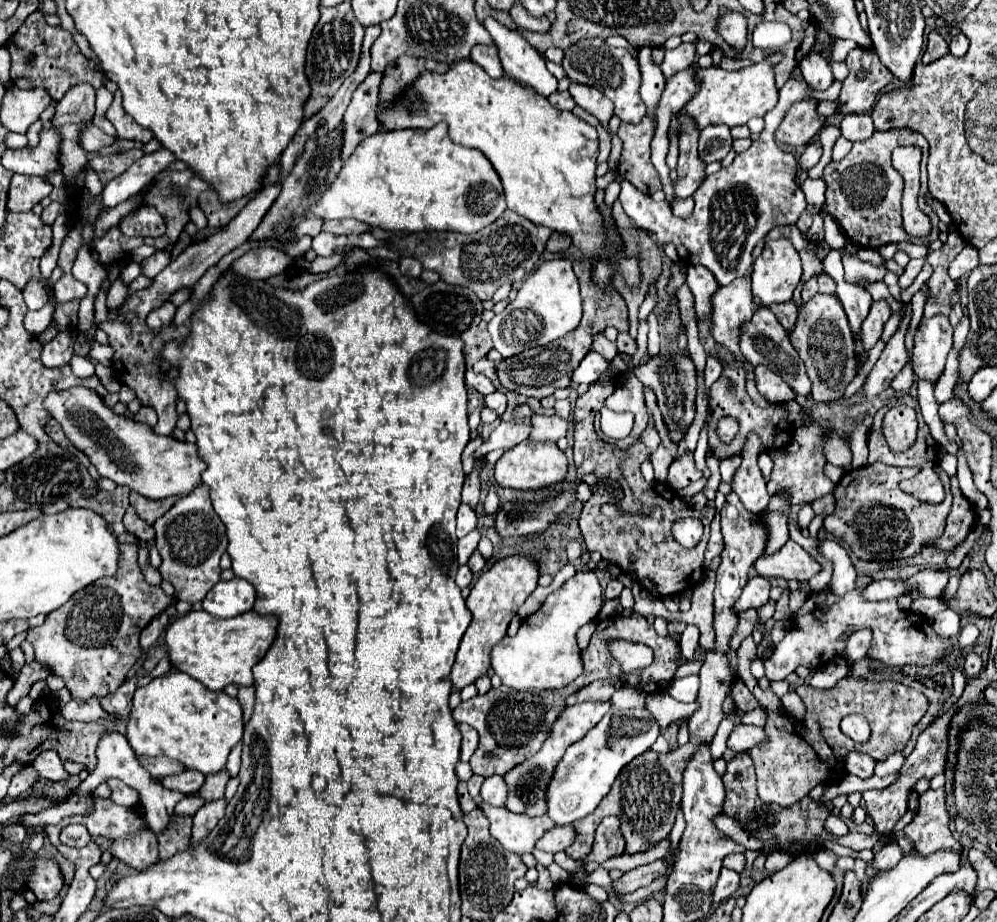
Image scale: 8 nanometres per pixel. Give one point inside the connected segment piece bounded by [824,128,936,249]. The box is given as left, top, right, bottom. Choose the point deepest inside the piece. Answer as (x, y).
(867, 221)

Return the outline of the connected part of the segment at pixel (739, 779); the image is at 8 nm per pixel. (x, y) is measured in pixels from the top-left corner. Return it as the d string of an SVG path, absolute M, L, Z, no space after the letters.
M740 753L736 755L736 759L732 759L728 763L728 771L726 775L722 777L724 781L724 787L726 787L726 803L724 803L724 813L730 815L730 817L736 817L740 821L740 825L744 827L744 831L752 833L754 837L762 839L766 843L766 849L762 853L772 853L772 845L782 845L782 847L788 847L792 845L794 841L800 841L804 843L806 849L816 849L820 839L830 839L830 841L838 841L840 845L846 845L846 847L852 847L856 851L862 851L862 849L872 849L876 845L876 835L868 837L868 835L862 835L862 833L854 833L854 835L844 835L844 837L832 837L830 833L826 833L824 829L824 821L826 817L830 815L830 811L820 805L820 811L818 811L818 805L816 801L804 797L802 801L790 805L790 807L780 807L780 805L764 805L756 793L756 783L754 783L754 771L752 771L752 761L748 761L748 755L746 753Z

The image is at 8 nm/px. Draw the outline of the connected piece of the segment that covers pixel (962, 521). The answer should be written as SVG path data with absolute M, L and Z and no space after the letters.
M951 477L950 484L952 495L954 495L954 505L952 505L952 511L948 515L948 521L946 521L946 531L936 541L936 547L940 547L940 549L952 549L952 547L956 547L958 543L962 543L966 539L966 535L976 525L974 507L962 495L962 491L958 487L958 479Z

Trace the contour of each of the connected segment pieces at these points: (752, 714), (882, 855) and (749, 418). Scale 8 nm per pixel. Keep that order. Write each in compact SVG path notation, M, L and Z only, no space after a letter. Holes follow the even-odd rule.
M764 709L746 711L746 713L740 717L740 723L742 723L742 725L756 725L756 727L762 727L762 725L764 725Z
M888 841L874 857L874 863L870 869L866 869L866 879L864 879L864 889L868 885L868 881L872 879L872 873L876 873L876 869L892 869L892 865L896 865L896 861L900 861L902 857L902 851L900 847L896 845L896 841Z
M724 369L720 379L712 385L710 389L710 405L712 405L712 419L710 419L710 429L708 429L708 437L710 437L710 449L714 451L714 457L718 459L726 459L732 455L738 455L742 445L744 445L744 437L748 431L754 431L760 435L760 439L764 441L766 449L780 449L784 445L788 445L790 437L792 437L792 427L786 421L786 411L782 407L770 407L770 409L760 409L752 403L752 399L746 393L746 369ZM722 417L734 417L740 425L740 431L736 433L734 441L724 445L716 433L718 421Z

